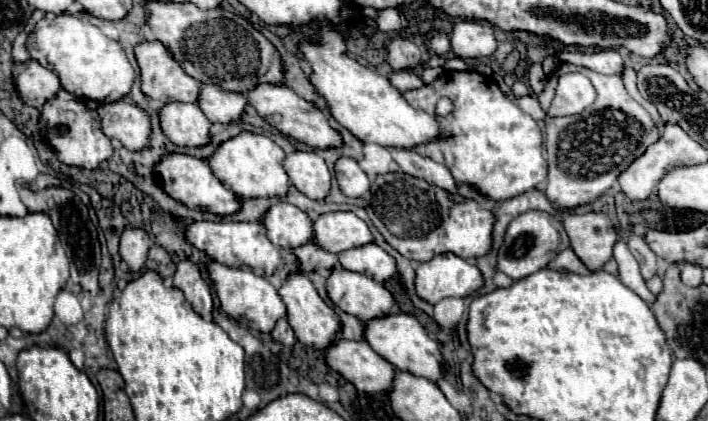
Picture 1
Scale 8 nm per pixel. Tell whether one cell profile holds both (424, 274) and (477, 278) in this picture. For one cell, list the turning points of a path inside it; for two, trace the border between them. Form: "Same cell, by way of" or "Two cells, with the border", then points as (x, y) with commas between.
Same cell, by way of (465, 267)

